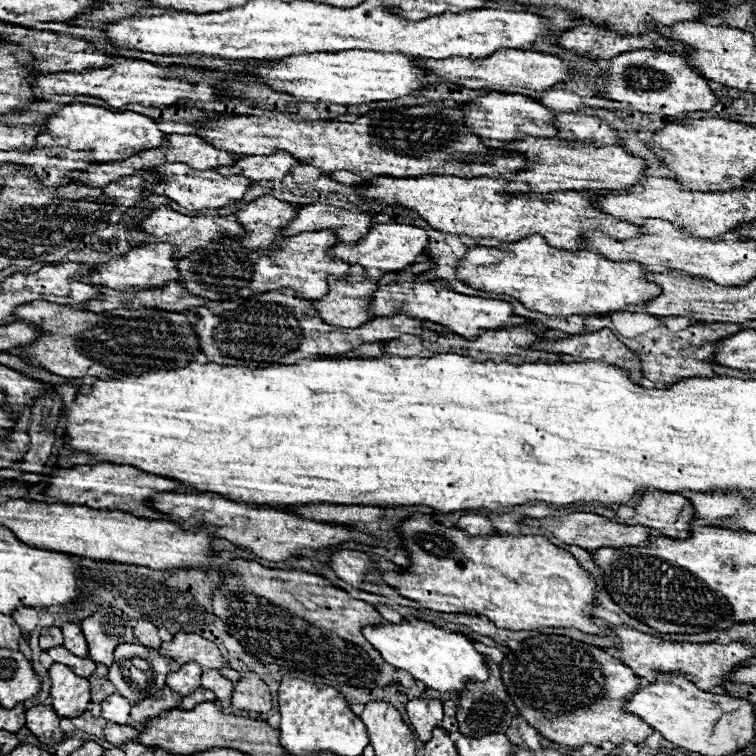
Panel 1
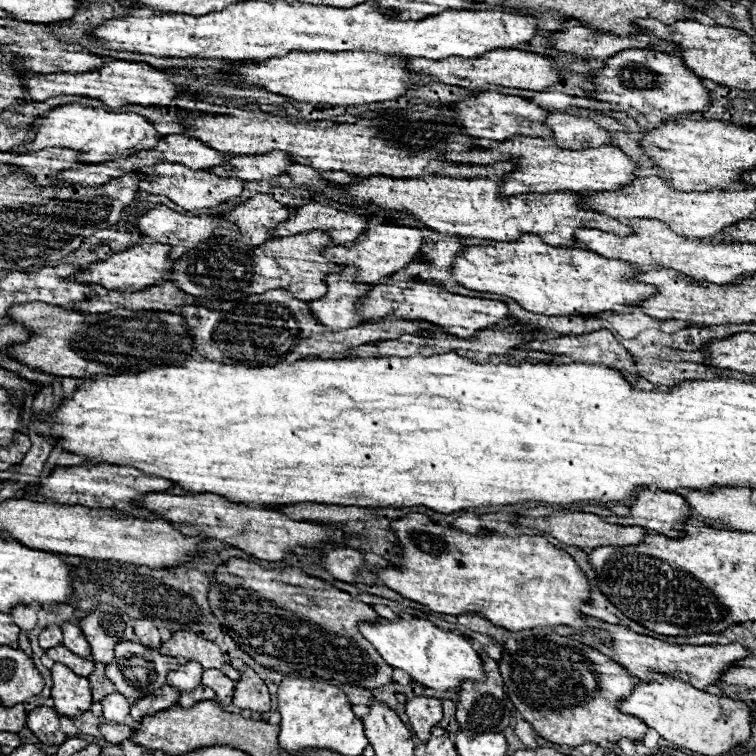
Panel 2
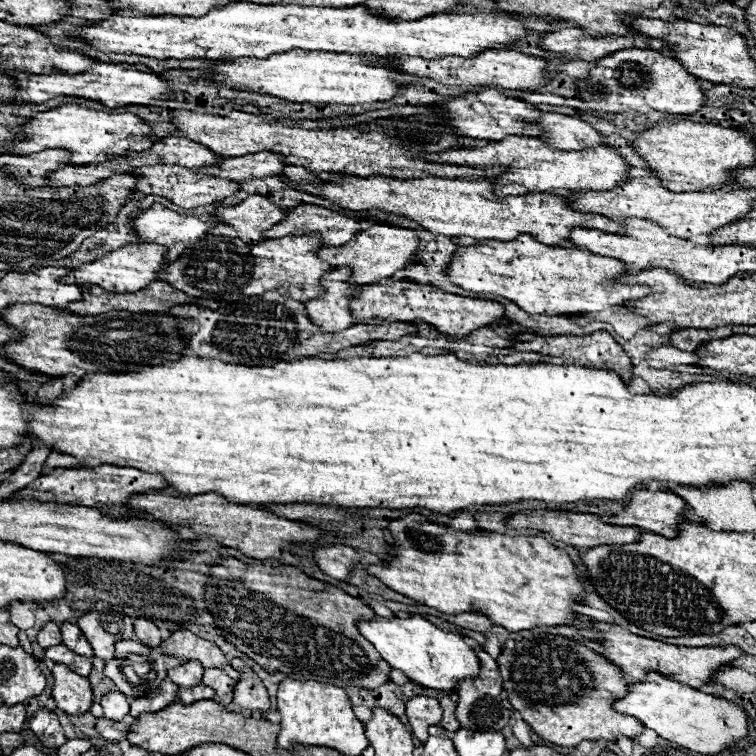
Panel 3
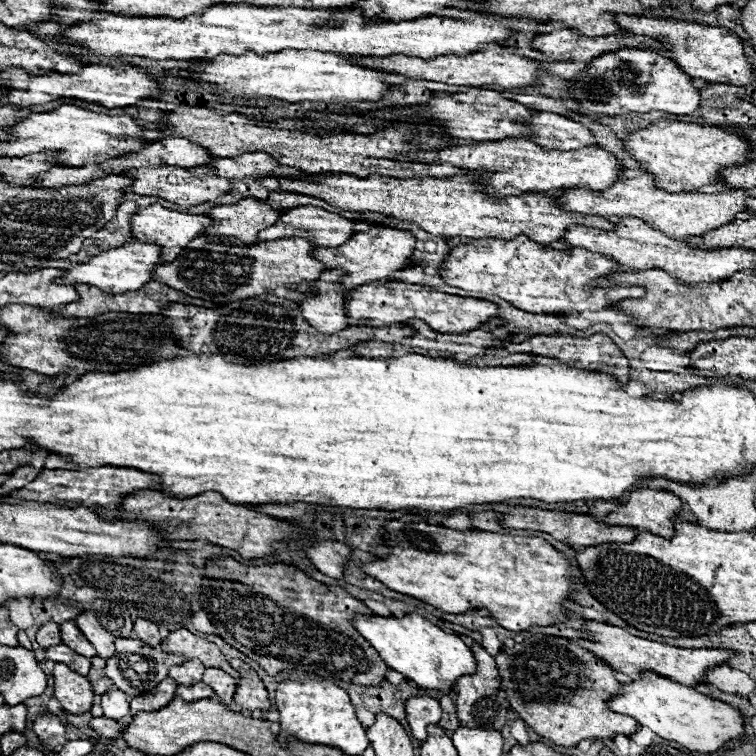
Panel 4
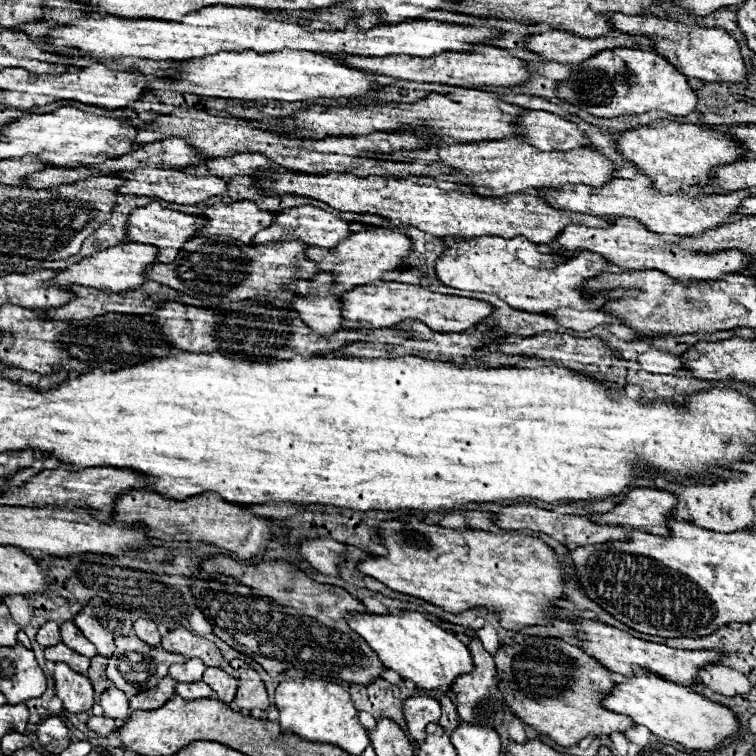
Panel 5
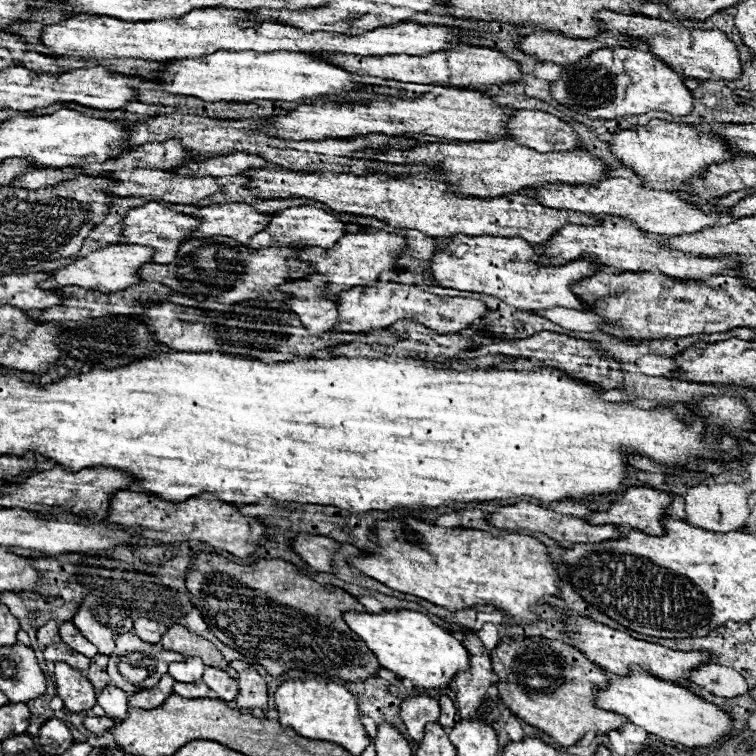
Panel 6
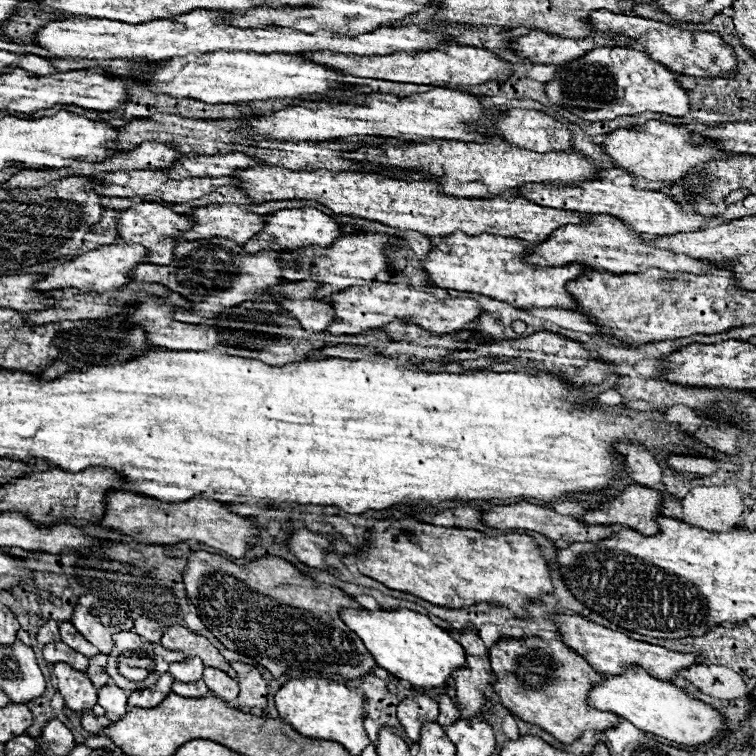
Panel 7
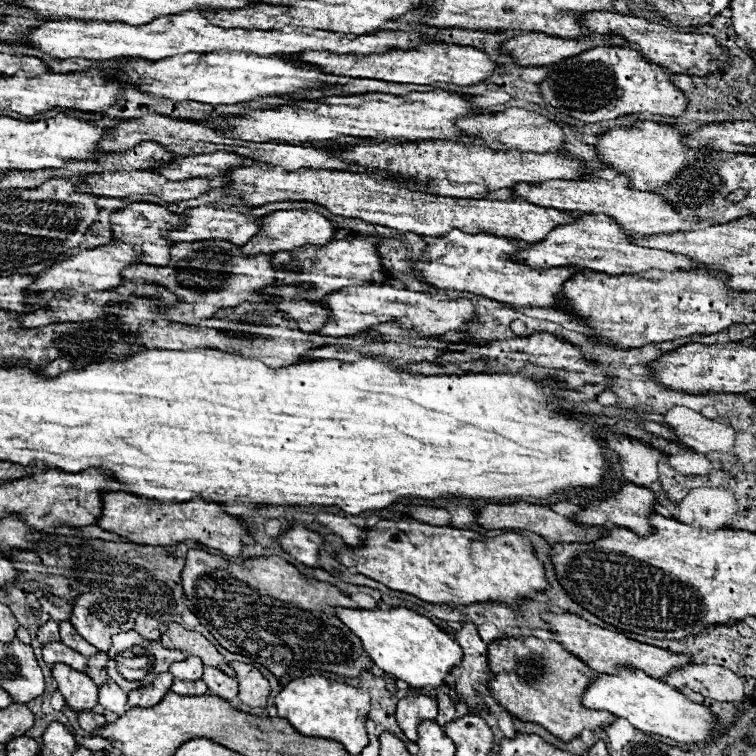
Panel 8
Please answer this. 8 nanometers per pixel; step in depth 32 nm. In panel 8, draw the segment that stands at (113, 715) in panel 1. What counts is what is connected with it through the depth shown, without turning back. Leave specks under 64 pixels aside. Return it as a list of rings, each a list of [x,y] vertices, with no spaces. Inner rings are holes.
[[[108,682],[108,684],[102,684],[100,688],[100,704],[114,712],[114,714],[124,714],[128,710],[126,706],[126,690],[122,690],[118,684],[114,682]]]

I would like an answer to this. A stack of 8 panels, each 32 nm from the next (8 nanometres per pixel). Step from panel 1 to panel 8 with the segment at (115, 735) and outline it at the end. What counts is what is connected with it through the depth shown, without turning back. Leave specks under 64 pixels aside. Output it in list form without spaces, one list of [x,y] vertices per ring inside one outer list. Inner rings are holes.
[[[92,710],[88,712],[80,712],[78,714],[78,724],[86,730],[86,732],[94,732],[94,728],[100,728],[106,724],[106,718],[102,714],[96,714]]]

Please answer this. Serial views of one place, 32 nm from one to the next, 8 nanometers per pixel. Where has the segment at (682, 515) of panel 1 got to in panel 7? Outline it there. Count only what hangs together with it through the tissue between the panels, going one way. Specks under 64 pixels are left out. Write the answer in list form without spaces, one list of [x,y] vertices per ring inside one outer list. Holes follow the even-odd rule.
[[[626,486],[614,500],[594,510],[588,510],[584,516],[580,516],[586,524],[618,524],[626,526],[630,530],[636,530],[640,534],[652,536],[658,534],[658,526],[654,518],[658,516],[658,508],[662,506],[662,496],[656,490],[644,488],[644,486]]]

